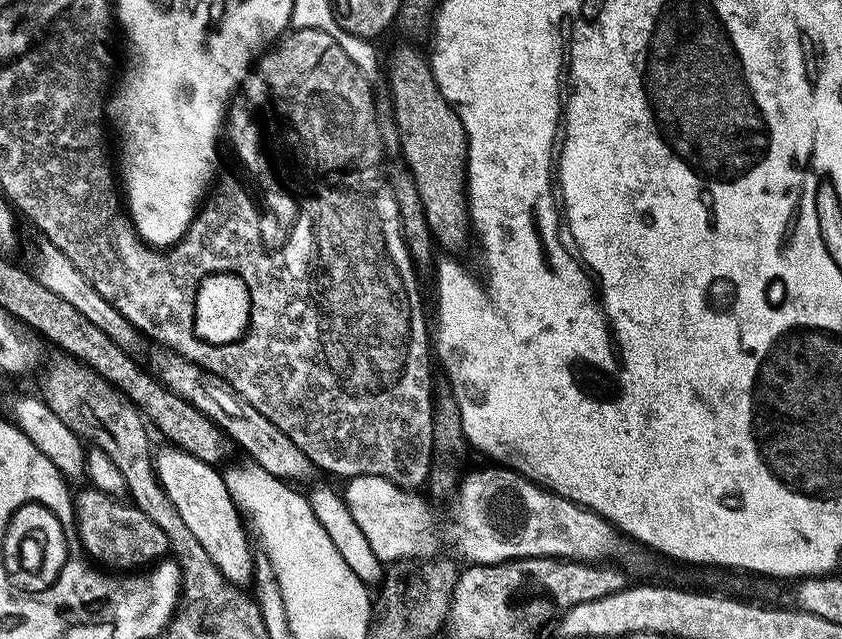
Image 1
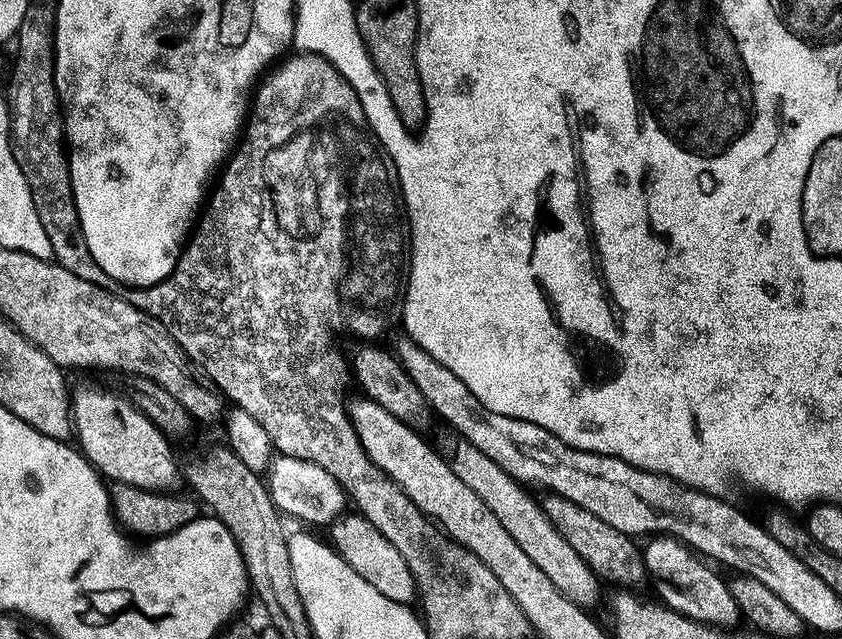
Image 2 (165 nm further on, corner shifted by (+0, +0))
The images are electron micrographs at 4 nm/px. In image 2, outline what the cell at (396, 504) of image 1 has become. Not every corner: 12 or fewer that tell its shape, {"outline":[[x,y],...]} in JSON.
{"outline":[[277,455],[266,472],[281,513],[329,527],[348,496],[322,466]]}

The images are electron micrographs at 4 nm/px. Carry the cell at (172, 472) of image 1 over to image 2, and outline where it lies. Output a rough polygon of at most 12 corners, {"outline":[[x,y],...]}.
{"outline":[[75,389],[74,440],[101,476],[181,483],[169,437],[131,399]]}

